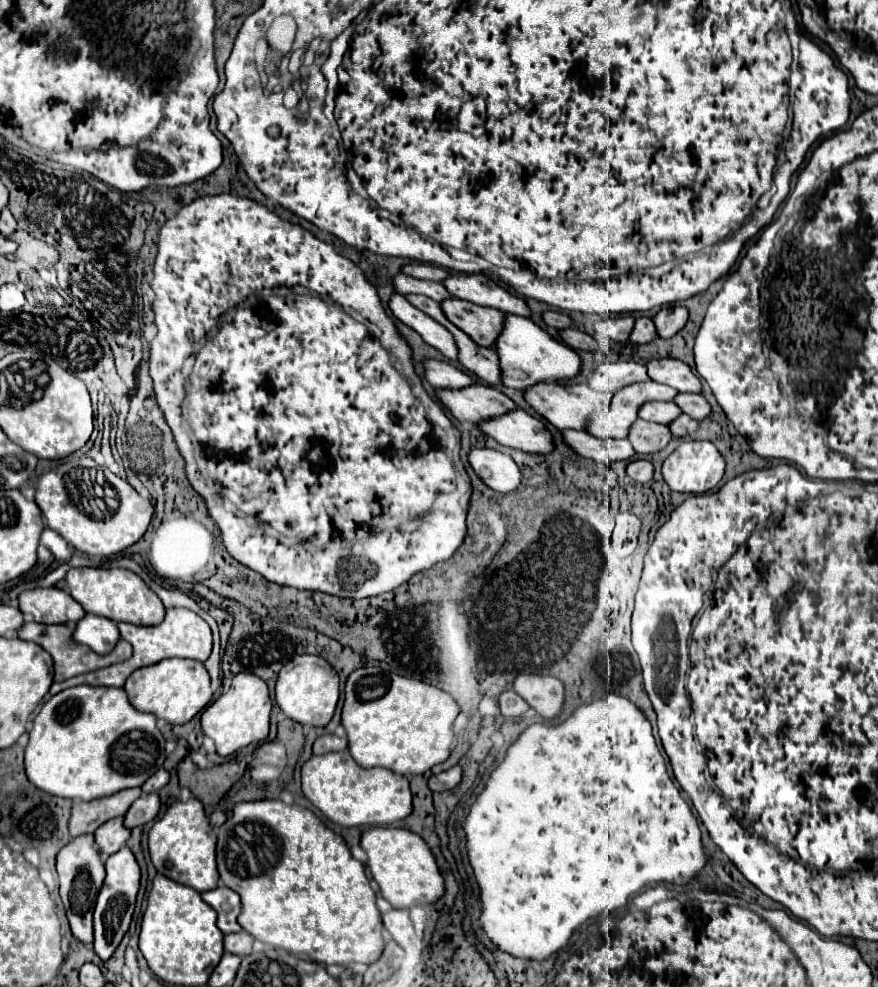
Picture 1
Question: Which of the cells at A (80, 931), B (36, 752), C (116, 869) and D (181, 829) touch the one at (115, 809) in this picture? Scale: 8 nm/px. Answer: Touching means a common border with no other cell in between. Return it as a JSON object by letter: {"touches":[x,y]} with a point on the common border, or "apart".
{"A":{"touches":[82,834]},"B":{"touches":[106,796]},"C":"apart","D":"apart"}

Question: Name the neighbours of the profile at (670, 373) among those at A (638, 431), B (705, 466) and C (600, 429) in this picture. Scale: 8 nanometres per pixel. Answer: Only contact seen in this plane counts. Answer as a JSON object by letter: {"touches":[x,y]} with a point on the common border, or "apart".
{"A":"apart","B":"apart","C":{"touches":[665,384]}}

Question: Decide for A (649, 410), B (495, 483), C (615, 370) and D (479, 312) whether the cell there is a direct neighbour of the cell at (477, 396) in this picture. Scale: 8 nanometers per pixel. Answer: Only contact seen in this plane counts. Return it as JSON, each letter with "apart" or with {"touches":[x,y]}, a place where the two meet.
{"A":"apart","B":"apart","C":"apart","D":"apart"}

